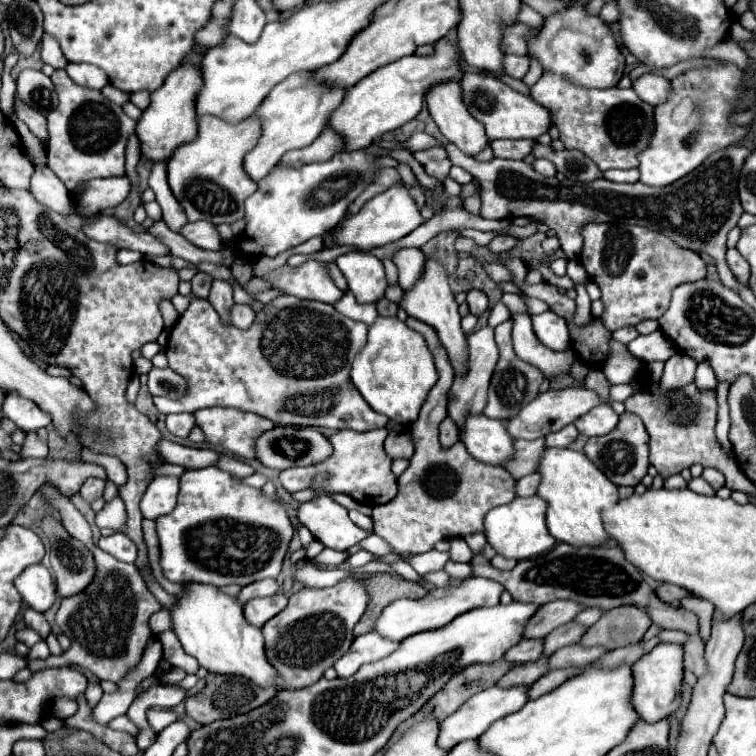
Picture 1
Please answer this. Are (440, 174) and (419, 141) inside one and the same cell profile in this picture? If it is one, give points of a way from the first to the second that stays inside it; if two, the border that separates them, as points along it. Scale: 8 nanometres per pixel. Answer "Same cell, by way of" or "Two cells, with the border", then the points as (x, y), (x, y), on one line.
Two cells, with the border (413, 153), (419, 150), (426, 150), (427, 148), (440, 145)

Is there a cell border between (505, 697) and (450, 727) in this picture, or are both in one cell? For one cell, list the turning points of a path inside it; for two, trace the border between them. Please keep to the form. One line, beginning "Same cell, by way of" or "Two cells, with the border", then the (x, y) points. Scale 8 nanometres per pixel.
Same cell, by way of (478, 710)

